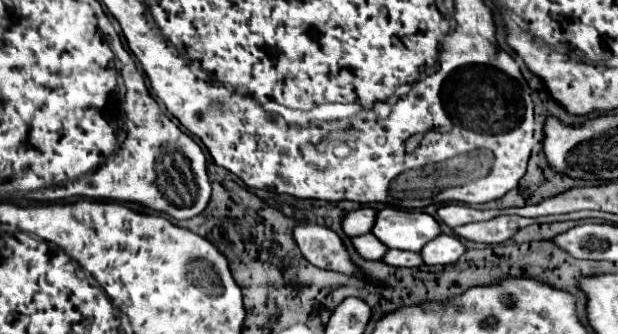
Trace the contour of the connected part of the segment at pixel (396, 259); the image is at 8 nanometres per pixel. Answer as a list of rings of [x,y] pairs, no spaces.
[[[388,250],[386,256],[382,258],[390,266],[404,266],[404,268],[418,268],[424,264],[420,252],[406,252],[406,250]]]

